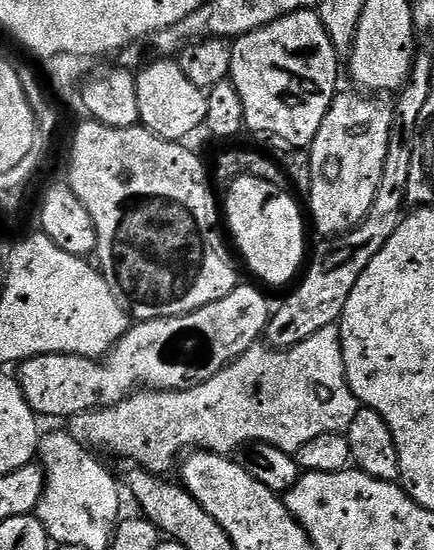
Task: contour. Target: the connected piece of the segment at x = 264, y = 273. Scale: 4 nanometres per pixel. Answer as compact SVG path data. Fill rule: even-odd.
M252 176L229 183L227 190L230 191L226 194L226 206L224 202L224 222L226 218L234 233L234 242L239 252L246 257L251 272L270 286L282 286L290 281L293 283L299 277L307 257L303 207L302 210L298 207L289 189Z

